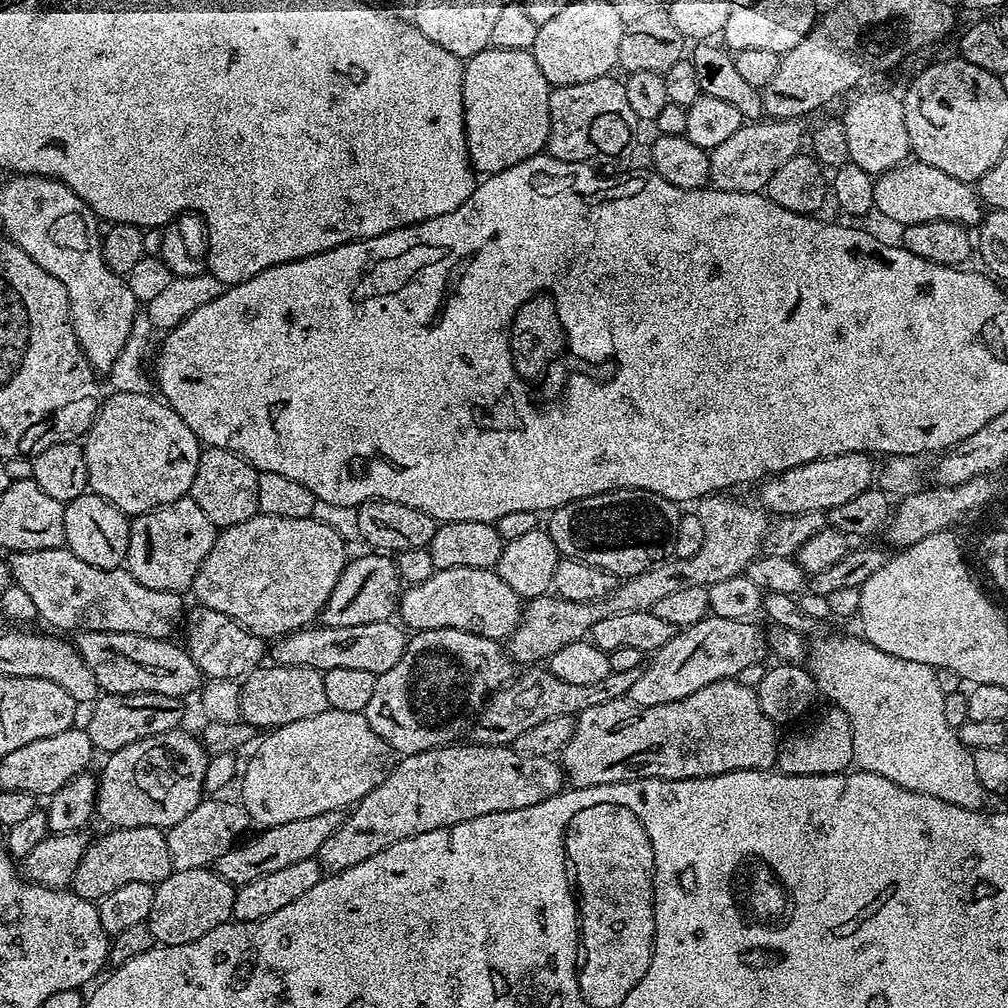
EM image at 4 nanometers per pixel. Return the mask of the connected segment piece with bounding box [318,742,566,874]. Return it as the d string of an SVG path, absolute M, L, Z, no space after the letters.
M449 742L397 759L393 763L392 773L356 803L345 815L342 826L338 826L336 833L324 843L318 857L321 869L328 874L341 872L350 866L358 866L358 862L366 862L366 858L378 854L378 850L386 846L394 846L394 842L399 840L426 834L430 830L449 828L470 818L482 818L482 814L538 806L538 802L546 802L565 791L564 769L553 757L529 756L526 752L503 744L456 743Z

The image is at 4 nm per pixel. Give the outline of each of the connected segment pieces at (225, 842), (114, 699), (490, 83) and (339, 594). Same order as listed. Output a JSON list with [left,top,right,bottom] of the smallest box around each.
[[167,798,250,871],[86,692,184,754],[462,48,550,174],[319,554,402,626]]

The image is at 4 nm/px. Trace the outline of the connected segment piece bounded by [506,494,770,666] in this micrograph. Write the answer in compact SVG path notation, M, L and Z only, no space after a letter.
M713 494L707 497L708 512L704 516L704 541L702 550L685 560L675 558L661 559L651 568L642 570L642 574L627 577L615 590L602 600L562 600L555 594L545 594L529 599L523 609L520 625L507 637L506 651L520 666L532 666L547 661L562 646L570 642L585 639L592 627L610 615L626 611L649 611L654 602L674 594L674 590L687 588L708 589L711 584L722 582L726 578L741 575L747 564L761 555L764 533L770 527L769 513L755 503L743 504L740 500L731 500L728 494Z

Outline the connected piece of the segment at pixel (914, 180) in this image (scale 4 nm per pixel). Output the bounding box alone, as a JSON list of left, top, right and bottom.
[873,158,982,226]

